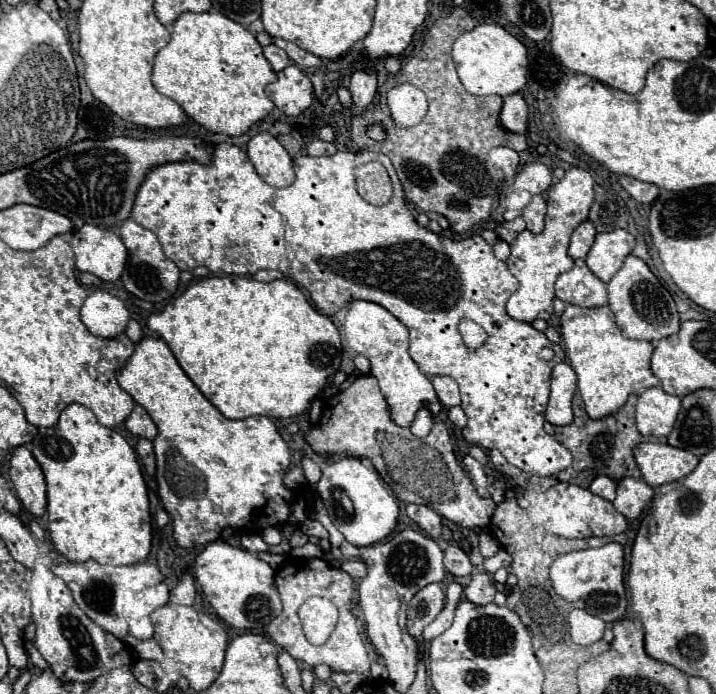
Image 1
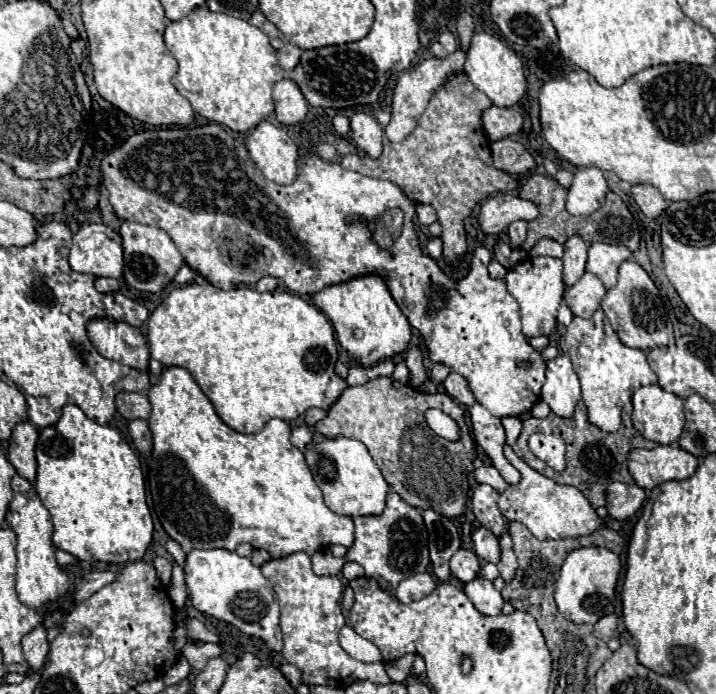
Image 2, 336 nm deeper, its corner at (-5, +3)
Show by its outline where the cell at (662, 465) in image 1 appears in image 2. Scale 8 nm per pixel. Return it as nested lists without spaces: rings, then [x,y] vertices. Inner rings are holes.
[[[668,444],[668,446],[656,446],[652,450],[648,448],[636,448],[628,454],[628,470],[634,476],[636,484],[640,488],[652,490],[654,486],[668,482],[668,480],[686,480],[690,478],[698,468],[698,458],[692,456],[690,452],[682,450],[678,444]]]

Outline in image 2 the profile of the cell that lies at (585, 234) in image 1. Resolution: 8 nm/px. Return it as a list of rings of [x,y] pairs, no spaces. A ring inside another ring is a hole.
[[[574,234],[572,238],[568,238],[568,242],[564,244],[564,284],[572,286],[580,274],[584,274],[584,266],[586,266],[586,252],[588,252],[588,242]]]

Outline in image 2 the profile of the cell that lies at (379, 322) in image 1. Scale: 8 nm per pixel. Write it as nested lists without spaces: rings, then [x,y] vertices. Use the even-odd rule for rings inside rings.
[[[376,274],[328,286],[322,292],[314,294],[312,300],[330,318],[340,346],[354,362],[362,366],[374,366],[382,360],[394,358],[410,344],[412,328],[402,310],[396,306],[394,298],[390,296],[384,280]]]

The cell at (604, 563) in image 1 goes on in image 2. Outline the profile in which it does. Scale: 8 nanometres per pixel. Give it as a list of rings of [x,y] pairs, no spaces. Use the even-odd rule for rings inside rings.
[[[588,546],[572,550],[562,564],[560,578],[554,590],[558,610],[566,618],[572,618],[572,622],[576,624],[594,624],[602,616],[612,614],[616,608],[616,584],[620,578],[620,570],[622,564],[618,554],[610,552],[608,548]]]

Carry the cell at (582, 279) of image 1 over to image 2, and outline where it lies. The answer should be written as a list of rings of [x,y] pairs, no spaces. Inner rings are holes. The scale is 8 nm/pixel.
[[[584,272],[574,286],[566,288],[564,302],[568,304],[574,316],[590,318],[600,308],[604,294],[606,294],[606,288],[600,282],[600,278],[592,272]]]

